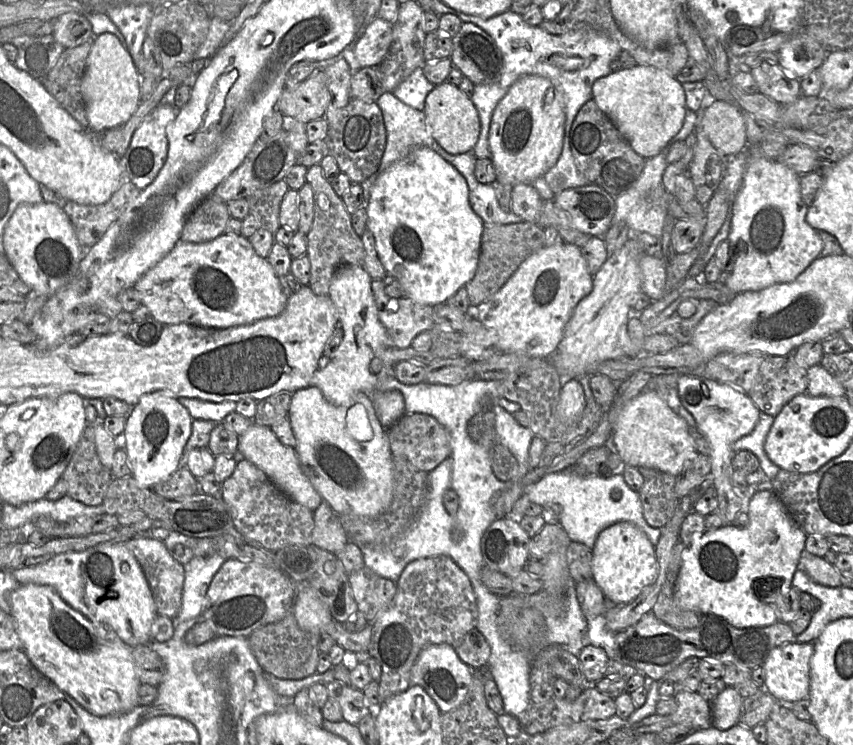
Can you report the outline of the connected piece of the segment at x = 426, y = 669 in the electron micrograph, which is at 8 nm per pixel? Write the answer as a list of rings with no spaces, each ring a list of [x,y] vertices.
[[[447,643],[424,648],[416,659],[410,676],[411,685],[421,686],[434,700],[441,713],[449,712],[463,703],[472,681],[472,668],[458,656],[455,648]]]

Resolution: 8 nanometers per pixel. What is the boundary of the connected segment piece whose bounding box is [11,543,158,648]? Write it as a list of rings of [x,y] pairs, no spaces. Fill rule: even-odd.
[[[126,543],[100,544],[81,552],[61,553],[44,564],[11,571],[21,585],[52,587],[90,621],[108,625],[130,648],[153,641],[151,630],[158,615],[155,601],[142,568]]]

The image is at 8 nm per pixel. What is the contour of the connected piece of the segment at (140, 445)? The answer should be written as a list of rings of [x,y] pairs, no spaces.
[[[162,392],[141,396],[131,407],[126,419],[124,449],[128,456],[131,477],[140,488],[151,489],[180,468],[185,445],[191,435],[193,419],[176,398]]]

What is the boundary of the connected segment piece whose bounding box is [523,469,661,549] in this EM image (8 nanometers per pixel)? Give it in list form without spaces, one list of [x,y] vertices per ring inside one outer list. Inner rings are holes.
[[[571,469],[546,473],[537,482],[523,491],[530,502],[543,507],[544,518],[556,521],[567,533],[571,541],[582,543],[592,549],[598,534],[617,522],[630,522],[639,527],[655,546],[661,528],[651,527],[643,516],[640,494],[633,491],[621,473],[608,475],[581,476]]]

